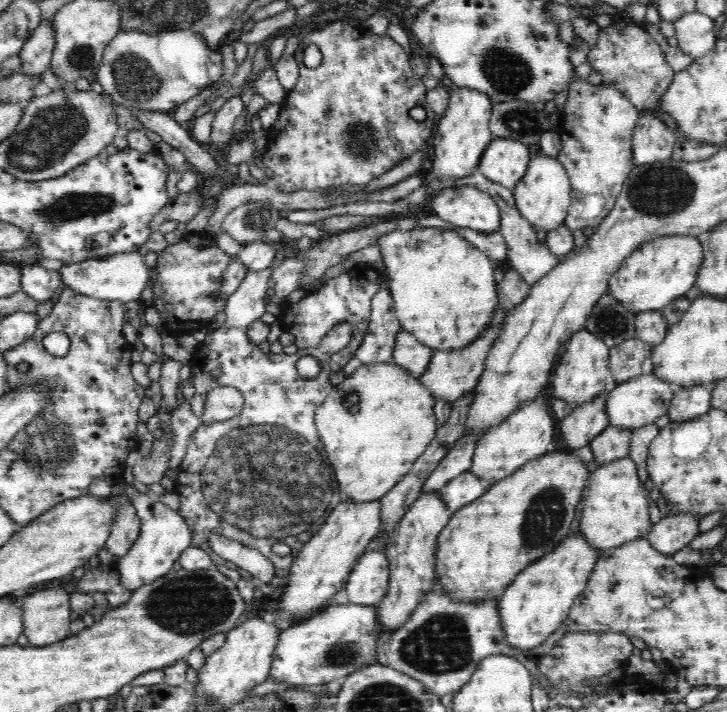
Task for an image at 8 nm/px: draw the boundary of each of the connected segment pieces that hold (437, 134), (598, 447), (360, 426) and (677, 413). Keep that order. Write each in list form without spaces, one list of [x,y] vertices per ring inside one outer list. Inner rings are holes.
[[[447,83],[450,95],[445,114],[436,120],[434,136],[430,139],[431,154],[436,178],[460,179],[478,171],[480,158],[491,142],[489,128],[492,107],[490,97],[479,90],[460,88]]]
[[[608,425],[592,442],[590,448],[599,466],[629,456],[632,431]]]
[[[394,362],[362,364],[350,376],[346,376],[339,386],[335,386],[328,398],[315,410],[315,425],[341,494],[345,494],[352,502],[372,502],[380,500],[388,490],[392,490],[410,472],[413,464],[435,438],[438,428],[434,403],[434,397],[424,389],[419,378]],[[350,392],[356,393],[359,398],[354,408],[345,402]]]
[[[692,386],[675,389],[668,407],[669,422],[686,422],[706,414],[711,409],[711,389]]]

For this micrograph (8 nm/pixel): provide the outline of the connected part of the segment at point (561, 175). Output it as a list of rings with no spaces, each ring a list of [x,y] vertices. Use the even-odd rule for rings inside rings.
[[[541,152],[534,158],[530,158],[526,175],[512,191],[520,214],[536,231],[548,232],[564,225],[572,200],[571,186],[570,178],[562,163],[556,157],[550,157]]]

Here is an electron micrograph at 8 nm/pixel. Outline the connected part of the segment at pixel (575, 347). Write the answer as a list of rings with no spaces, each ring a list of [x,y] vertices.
[[[585,328],[568,338],[566,346],[566,351],[560,356],[560,363],[554,370],[552,390],[556,398],[580,406],[606,389],[604,378],[613,378],[609,371],[609,346]]]

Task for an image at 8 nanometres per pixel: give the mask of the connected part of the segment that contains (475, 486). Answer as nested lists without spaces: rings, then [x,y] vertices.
[[[471,470],[463,472],[460,476],[453,478],[439,491],[444,504],[447,504],[448,512],[452,515],[462,506],[474,502],[485,493],[487,485]]]

